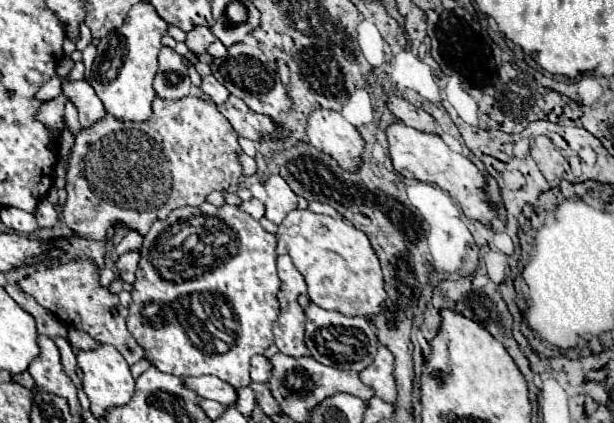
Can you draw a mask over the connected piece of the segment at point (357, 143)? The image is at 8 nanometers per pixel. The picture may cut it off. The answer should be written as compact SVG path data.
M316 109L308 119L308 143L330 155L344 171L358 173L362 165L364 139L340 113Z

